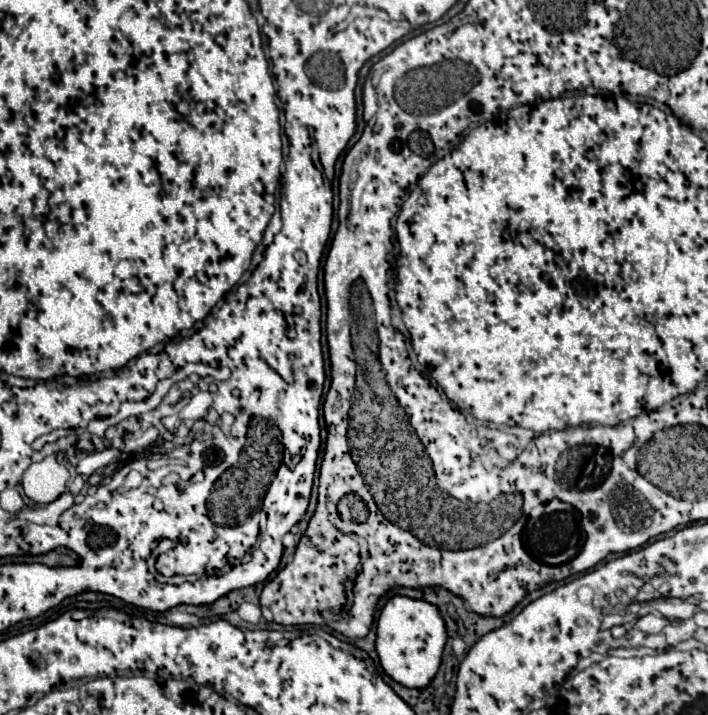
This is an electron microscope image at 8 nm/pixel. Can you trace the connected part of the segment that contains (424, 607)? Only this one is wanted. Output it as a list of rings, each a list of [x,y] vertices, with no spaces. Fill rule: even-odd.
[[[392,596],[380,612],[376,622],[376,652],[384,672],[406,688],[424,690],[430,686],[434,676],[438,674],[442,652],[446,644],[444,620],[440,620],[440,612],[432,608],[426,600],[416,600],[408,596]]]

